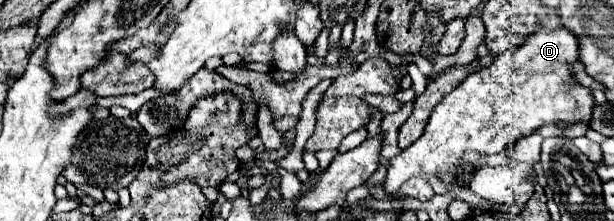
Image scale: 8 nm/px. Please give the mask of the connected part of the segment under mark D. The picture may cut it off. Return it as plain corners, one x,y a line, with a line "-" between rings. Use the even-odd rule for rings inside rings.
538,24
536,32
528,34
520,46
498,54
490,66
470,74
454,92
442,98
422,138
390,160
384,190
394,194
408,178
438,172
456,172
468,182
470,166
462,160
464,150
496,154
512,148
518,138
528,136
542,124
558,120
570,124
590,122
594,108
592,88
582,86
570,70
580,60
578,52
580,42
566,26
548,30

